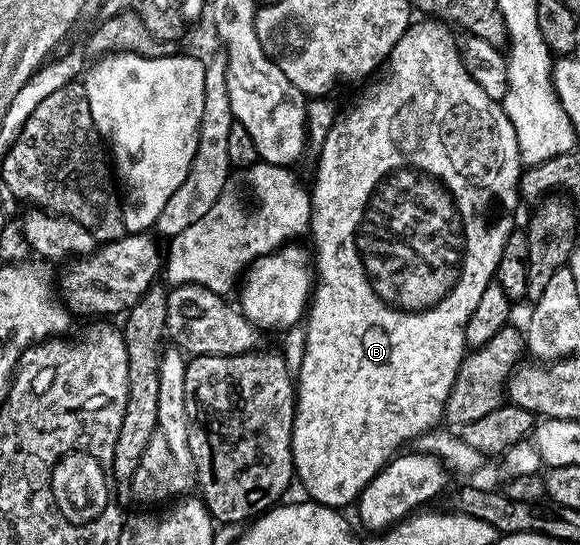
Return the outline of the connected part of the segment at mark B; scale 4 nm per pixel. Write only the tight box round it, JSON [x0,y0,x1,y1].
[293,19,523,507]

